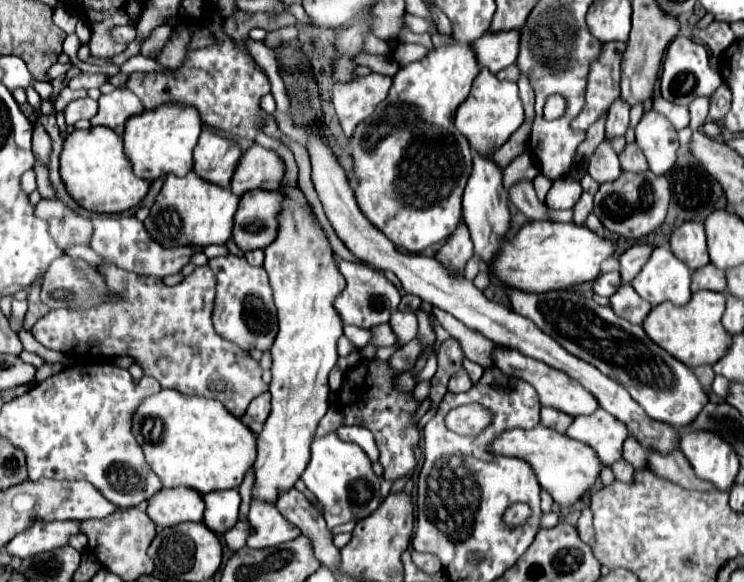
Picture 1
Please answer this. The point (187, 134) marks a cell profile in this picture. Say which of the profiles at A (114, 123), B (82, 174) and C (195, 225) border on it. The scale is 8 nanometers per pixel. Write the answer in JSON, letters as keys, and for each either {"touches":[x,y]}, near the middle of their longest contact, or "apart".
{"A":{"touches":[128,119]},"B":{"touches":[130,163]},"C":{"touches":[178,176]}}

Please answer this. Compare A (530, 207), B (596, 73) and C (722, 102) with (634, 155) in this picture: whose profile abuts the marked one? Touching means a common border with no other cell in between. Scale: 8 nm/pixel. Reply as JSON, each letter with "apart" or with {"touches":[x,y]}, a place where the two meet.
{"A":"apart","B":"apart","C":"apart"}

